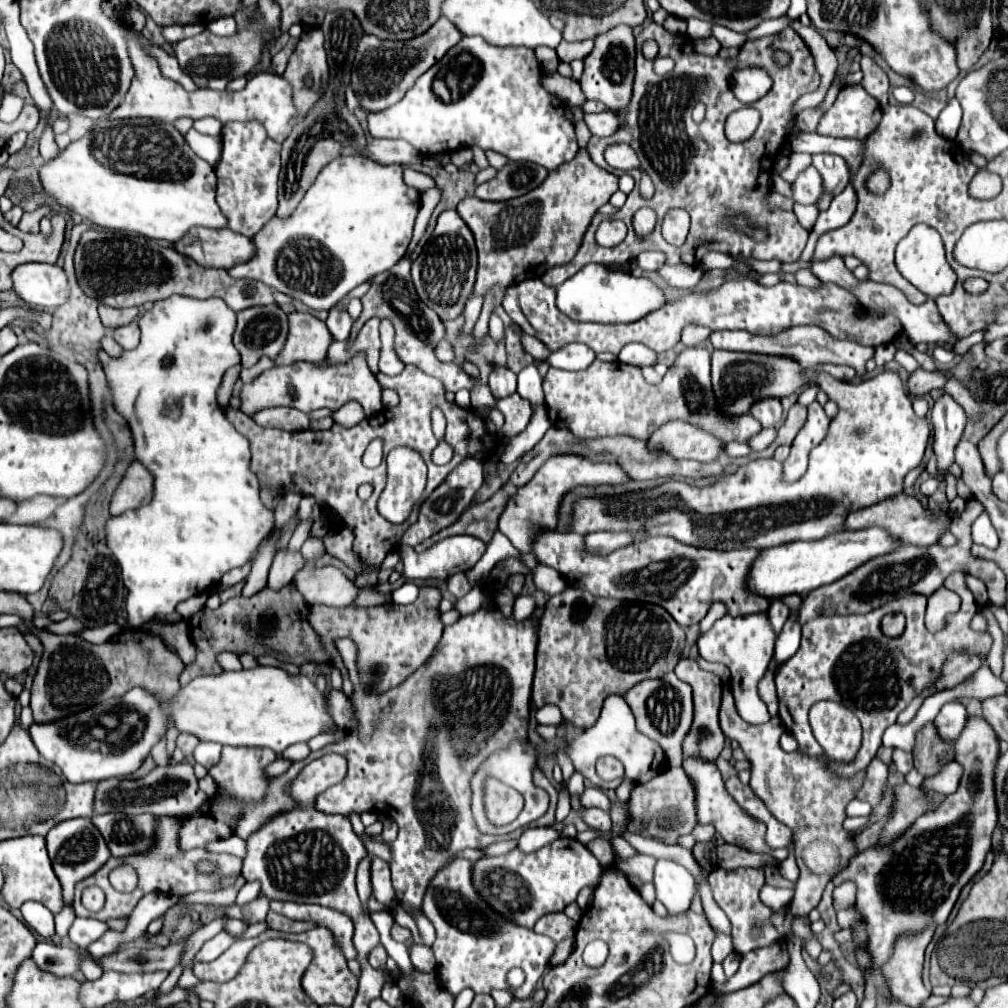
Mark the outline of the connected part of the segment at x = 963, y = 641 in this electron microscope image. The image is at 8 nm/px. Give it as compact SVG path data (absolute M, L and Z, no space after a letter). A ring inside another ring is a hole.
M953 573L945 587L961 597L961 609L949 619L949 625L937 633L925 629L925 597L923 595L903 595L897 601L889 601L881 609L867 615L833 615L817 617L803 625L803 637L799 651L785 663L779 665L775 673L775 685L779 695L779 717L783 725L797 737L799 751L807 755L821 755L821 747L815 739L807 713L823 699L843 703L853 707L853 713L863 725L863 745L857 753L853 765L833 765L841 777L851 777L855 771L865 769L877 749L881 747L883 731L895 723L895 717L917 697L923 689L937 681L943 663L951 653L975 653L987 659L993 639L989 633L973 631L971 619L977 613L971 591L965 585L965 573ZM887 613L903 613L906 625L903 634L897 638L887 637L881 631L881 619Z

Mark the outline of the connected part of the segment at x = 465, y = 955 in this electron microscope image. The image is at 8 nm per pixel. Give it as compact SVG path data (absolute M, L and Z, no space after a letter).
M453 861L453 865L447 865L433 877L423 899L423 913L437 931L437 939L431 947L437 959L437 979L441 987L447 989L453 997L457 997L467 987L475 993L489 995L493 989L507 987L505 975L509 969L521 967L527 975L527 983L515 991L515 997L529 999L531 993L535 993L537 981L549 965L557 945L555 941L549 941L549 937L537 935L533 929L521 927L493 911L473 887L471 871L471 861Z

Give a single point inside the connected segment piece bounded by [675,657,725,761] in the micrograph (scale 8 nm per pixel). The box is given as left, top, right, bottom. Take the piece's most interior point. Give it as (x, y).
(704, 739)

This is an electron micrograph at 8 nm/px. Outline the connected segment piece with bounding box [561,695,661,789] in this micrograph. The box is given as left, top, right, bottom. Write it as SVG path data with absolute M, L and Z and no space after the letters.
M621 695L607 697L597 723L593 727L583 729L579 735L575 735L571 739L565 739L565 743L561 743L561 749L565 749L565 753L569 755L575 771L579 771L587 781L591 781L599 789L617 789L621 785L621 779L603 781L601 777L597 777L597 771L595 771L597 759L605 757L605 755L617 757L625 767L625 777L629 777L635 783L649 781L651 771L657 773L661 769L661 765L659 767L655 765L655 755L661 751L661 747L635 729L635 717L633 717L627 701Z

